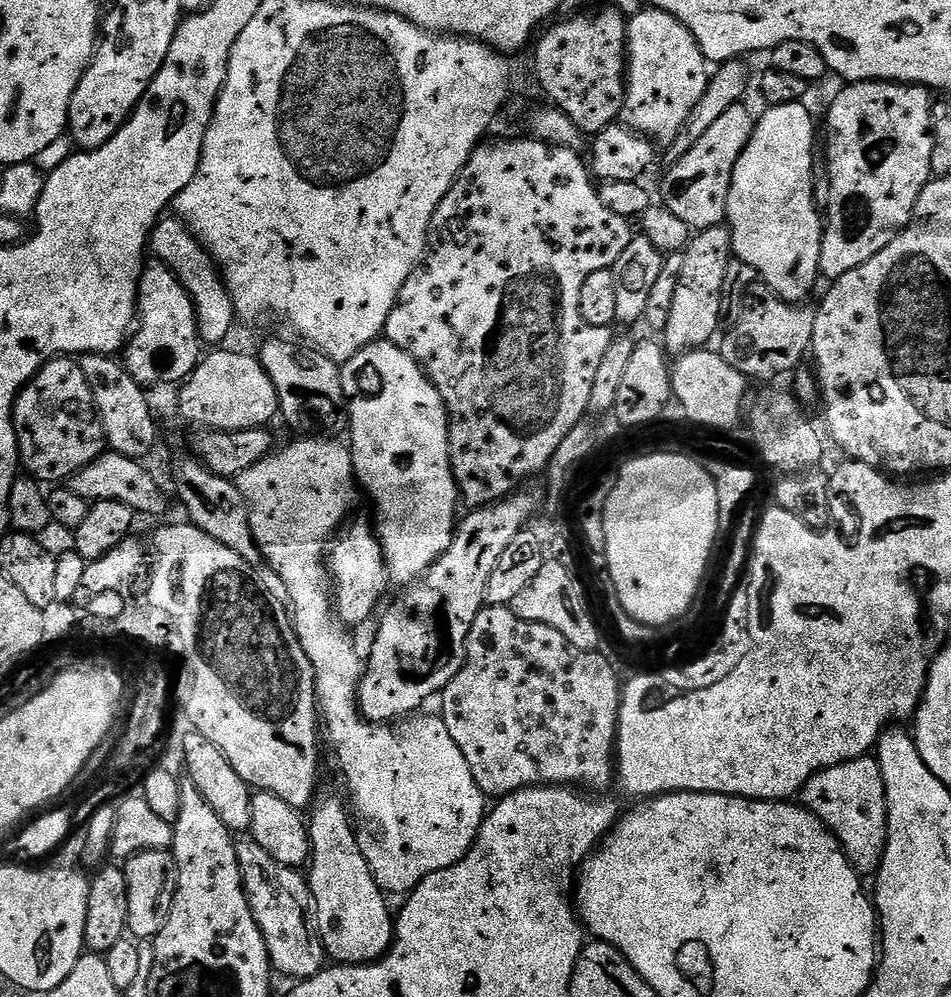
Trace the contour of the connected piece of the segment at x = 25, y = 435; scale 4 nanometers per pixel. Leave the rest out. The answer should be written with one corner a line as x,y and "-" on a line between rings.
57,358
41,366
40,373
20,389
16,398
14,419
16,439
20,441
20,464
28,467
29,477
45,476
48,480
56,480
52,482
67,481
75,472
103,456
106,451
104,428
100,424
100,416
96,413
92,391
86,382
86,374
82,374
75,359

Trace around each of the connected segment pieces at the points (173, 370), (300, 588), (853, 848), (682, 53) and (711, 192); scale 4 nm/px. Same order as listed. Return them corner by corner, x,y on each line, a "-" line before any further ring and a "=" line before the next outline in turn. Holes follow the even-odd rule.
145,263
144,272
140,276
138,327
123,353
124,367
139,384
145,386
158,383
179,385
191,376
200,363
200,348
202,341
198,334
198,318
191,294
164,264
=
300,442
304,444
288,444
285,448
277,447
275,450
263,456
258,463
251,464
242,475
235,477
234,483
239,488
244,501
248,507
248,517
250,518
250,526
252,527
252,537
256,539
256,546
260,549
260,555
263,563
268,563
272,567
274,575
280,579
282,587
288,591
286,595
287,603
290,605
290,619
293,628
296,630
296,637
300,643
300,648
306,650
306,658
310,658
312,669
314,670
314,678
316,679
316,702
318,705
319,715
322,717
323,727
326,729
326,740
332,743
332,748
336,751
336,760
340,763
340,768
344,771
344,780
348,783
348,792
352,795
351,807
356,807
355,815
368,823
368,828
360,828
358,835
360,837
360,849
366,858
366,862
370,866
370,870
374,874
374,878
378,882
378,886
386,894
392,892
401,892
407,894
413,888
417,888
423,880
430,874
434,874
438,870
446,870
450,866
454,866
459,860
472,849
472,845
476,843
477,836
480,835
480,827
486,815
486,797
482,789
478,786
478,782
474,782
474,774
470,774
470,766
466,766
466,758
462,758
462,750
458,750
458,745
454,742
454,738
450,738
450,734
446,730
446,722
439,715
433,714
432,717
420,716
424,714
416,714
411,718
405,719
403,722
397,723
395,726
377,726
364,719
360,715
360,705
358,703
358,689
360,679
364,676
366,667
365,661
356,653
356,644
352,641
352,636
347,627
341,624
339,619
334,615
334,596
330,591
330,577
326,567
326,553
334,539
339,533
342,525
349,519
348,511
352,508
352,484
354,488
354,473
352,470
352,449
347,443
336,444
340,442
-
412,816
425,816
426,819
421,822
420,828
392,828
392,824
408,824
412,820
=
871,756
847,760
833,768
821,768
804,784
803,807
808,808
836,836
844,855
861,877
871,877
880,868
888,841
888,803
882,770
=
641,7
626,24
626,87
620,120
633,132
660,146
678,138
690,110
702,102
710,79
710,64
704,59
694,34
670,14
=
741,102
730,106
678,162
674,162
664,176
664,197
662,203
677,218
682,218
690,230
702,228
719,228
725,223
728,214
728,195
730,182
734,174
734,166
746,150
756,128
754,112
747,108
747,103

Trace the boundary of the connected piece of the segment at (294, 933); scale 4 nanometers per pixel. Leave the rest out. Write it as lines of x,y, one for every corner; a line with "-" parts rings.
244,834
236,840
238,866
242,870
244,879
244,893
248,895
248,905
254,914
254,922
262,930
262,938
268,947
268,957
272,959
272,967
284,976
293,976
293,981
309,980
324,971
326,967
326,953
324,943
320,941
320,934
316,930
316,903
314,894
308,885
308,877
299,868
291,868
278,858
274,858
250,834

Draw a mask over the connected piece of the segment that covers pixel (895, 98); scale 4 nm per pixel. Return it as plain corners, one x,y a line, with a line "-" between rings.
862,80
849,83
832,100
832,105
828,108
828,152
826,159
828,162
828,177
830,178
830,198
826,205
826,223
824,224
824,241
820,251
820,274
828,282
834,282
842,274
862,266
878,250
882,250
890,241
896,237
898,232
904,231
909,224
913,223
916,203
922,194
922,190
928,184
932,171
932,134
934,131
934,115
932,116
932,100
929,89
921,88
919,84
894,84
882,80

